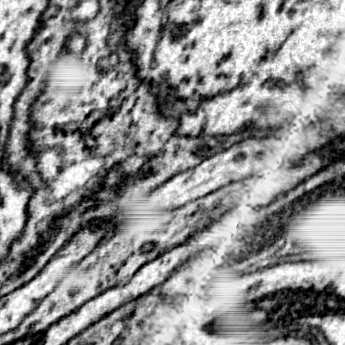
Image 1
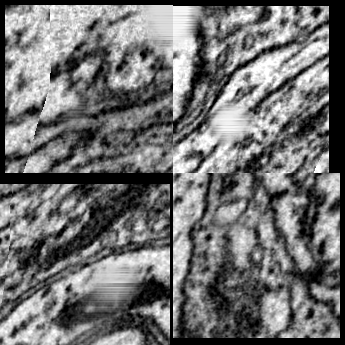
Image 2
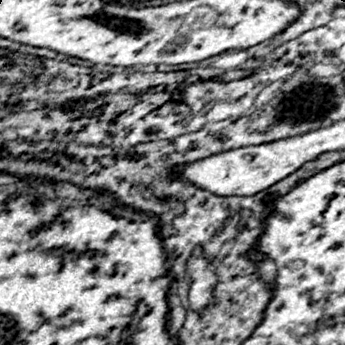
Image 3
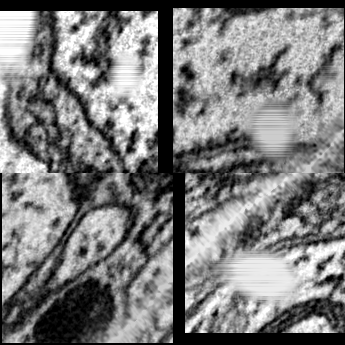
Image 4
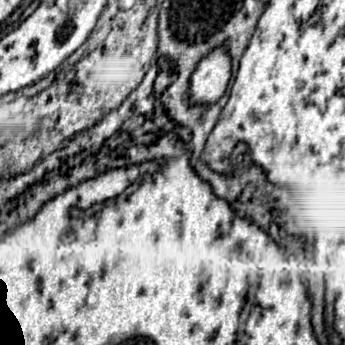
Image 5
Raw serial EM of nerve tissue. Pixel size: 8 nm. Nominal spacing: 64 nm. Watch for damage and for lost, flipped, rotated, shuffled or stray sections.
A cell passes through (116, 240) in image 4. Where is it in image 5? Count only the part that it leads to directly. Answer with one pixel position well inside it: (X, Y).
(208, 80)

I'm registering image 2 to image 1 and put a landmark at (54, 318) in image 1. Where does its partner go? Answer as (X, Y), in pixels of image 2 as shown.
(221, 170)

